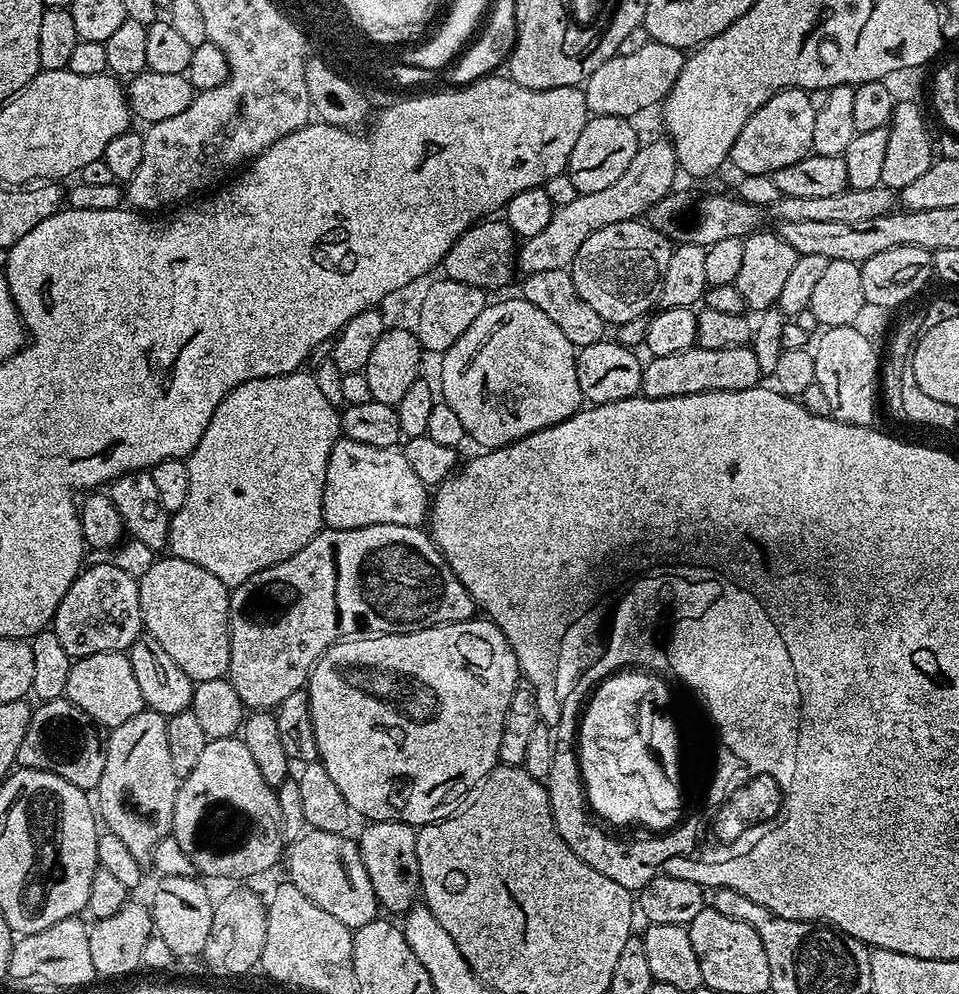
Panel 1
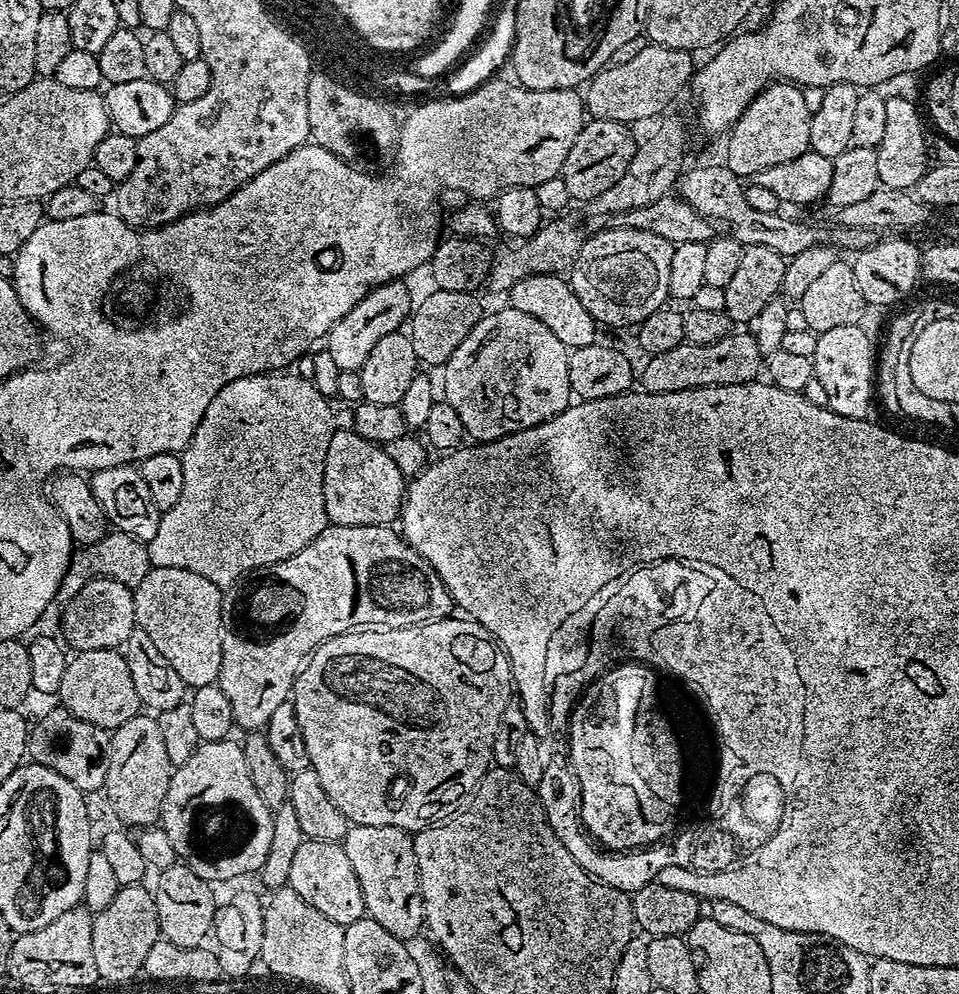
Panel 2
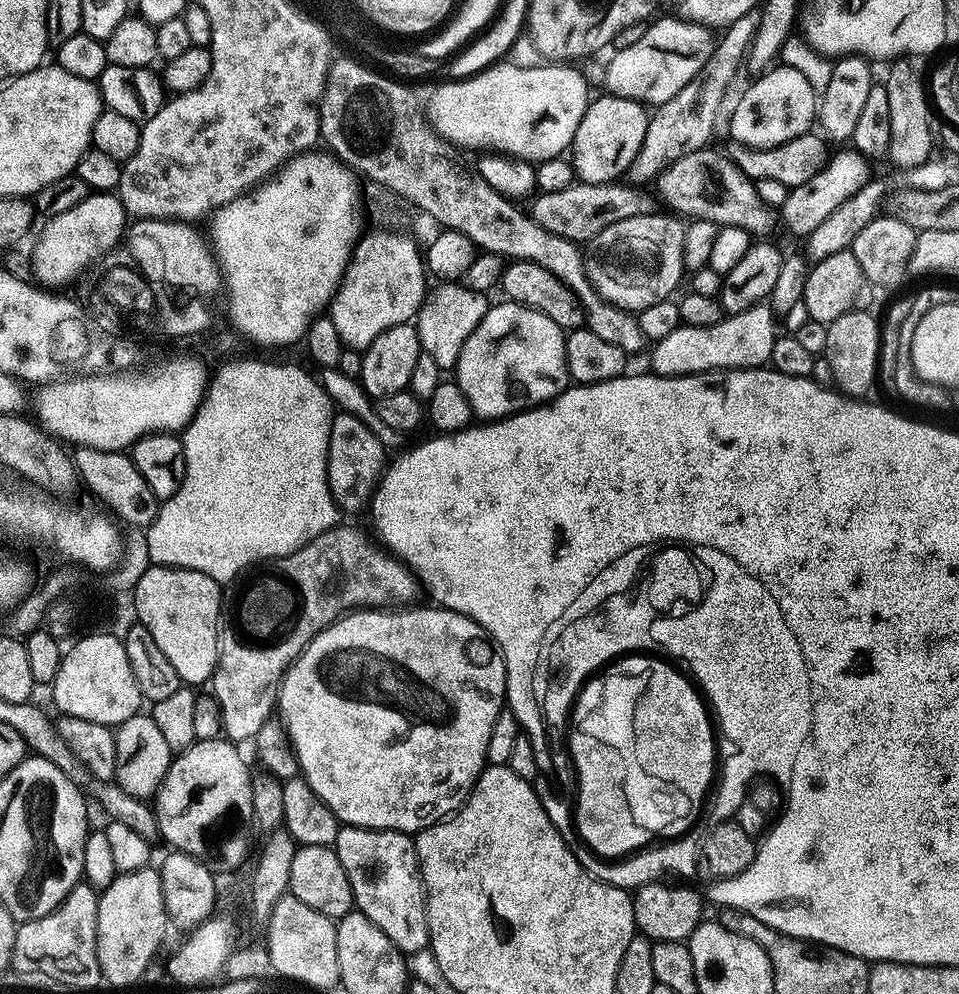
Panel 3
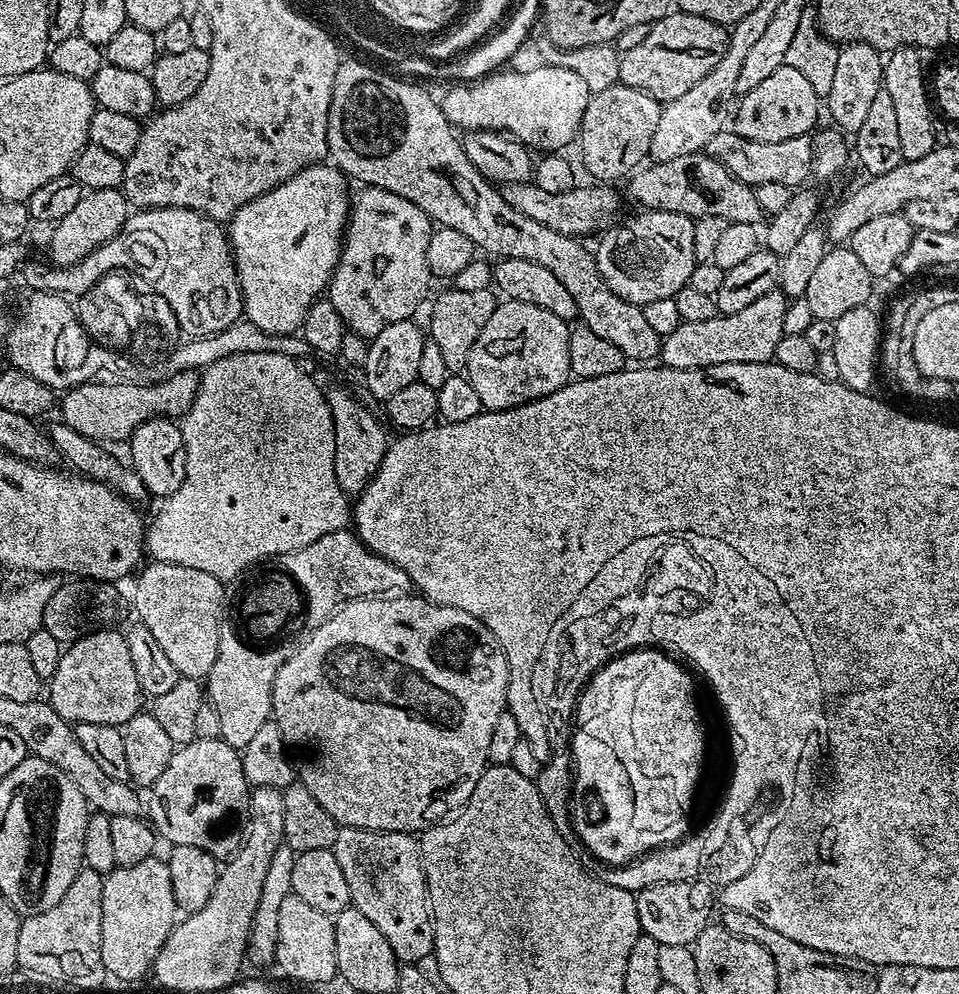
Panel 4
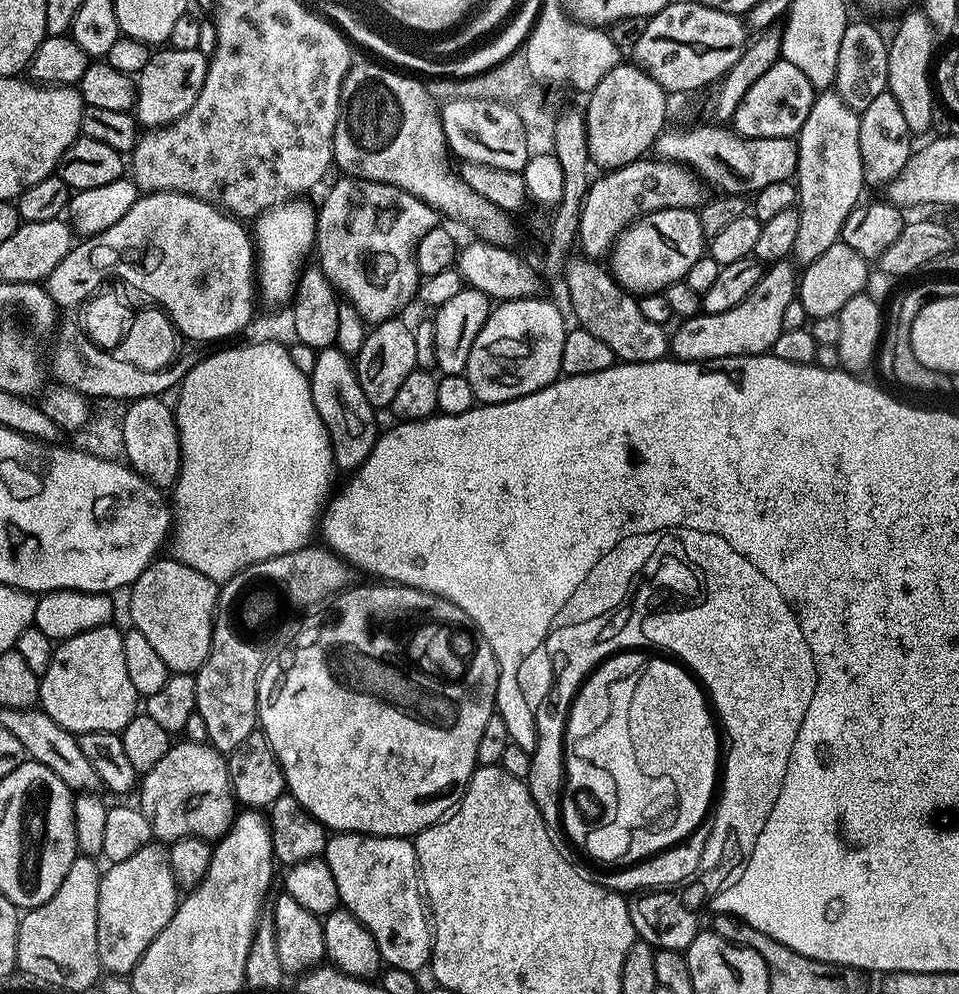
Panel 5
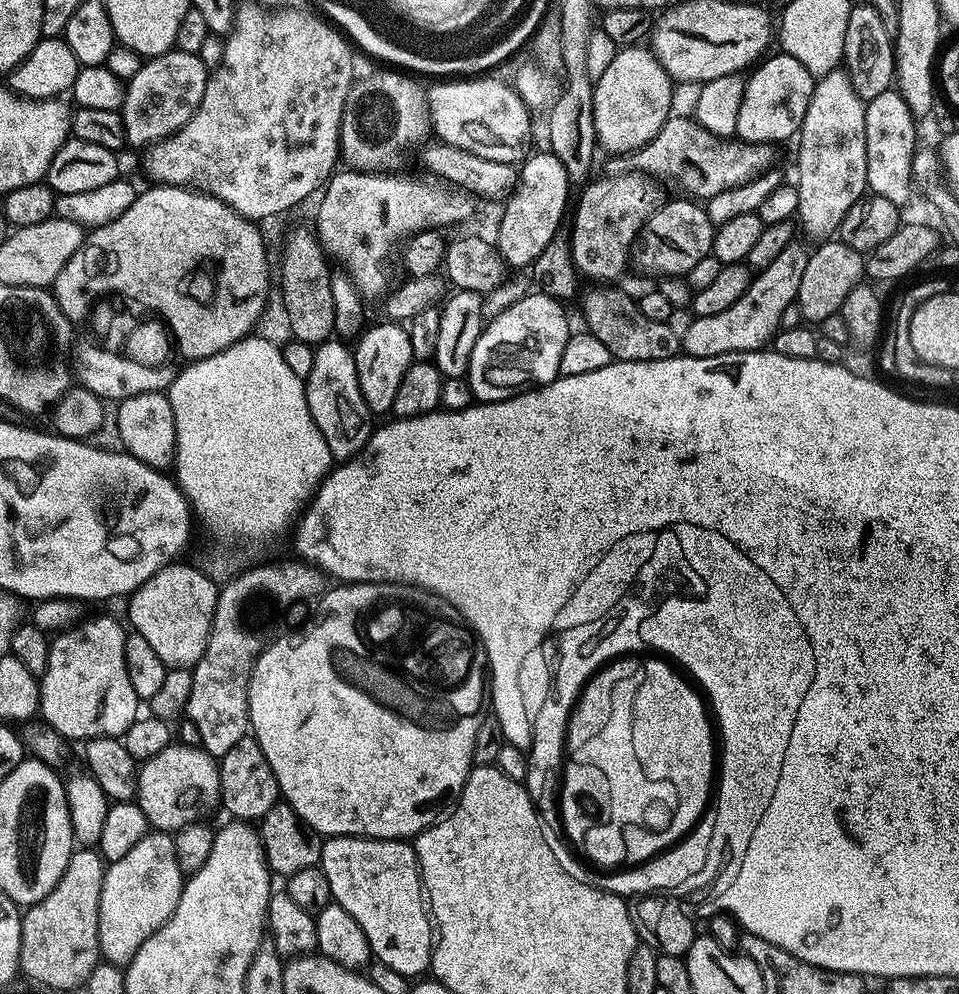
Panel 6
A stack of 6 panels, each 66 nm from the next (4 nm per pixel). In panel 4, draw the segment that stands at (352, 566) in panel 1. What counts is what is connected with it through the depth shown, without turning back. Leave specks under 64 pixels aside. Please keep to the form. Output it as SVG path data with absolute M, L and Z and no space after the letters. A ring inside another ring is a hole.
M352 530L326 534L318 538L318 542L302 546L302 550L288 552L285 556L279 557L278 564L281 564L285 568L283 571L296 581L306 605L309 625L312 626L323 624L332 617L332 613L341 607L342 601L362 600L371 597L373 593L383 593L380 591L398 576L392 563L383 556L373 556L372 551ZM228 622L221 623L218 658L214 658L214 666L206 677L206 696L214 710L218 710L222 739L231 748L242 750L250 738L254 738L254 733L269 723L272 716L272 683L286 656L280 650L243 648L236 637L237 629L233 628Z

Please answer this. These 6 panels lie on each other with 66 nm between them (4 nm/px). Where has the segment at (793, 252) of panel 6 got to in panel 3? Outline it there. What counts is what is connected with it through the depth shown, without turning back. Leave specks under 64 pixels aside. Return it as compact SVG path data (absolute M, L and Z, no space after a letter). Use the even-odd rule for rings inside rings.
M767 303L756 304L745 312L733 312L707 328L681 326L666 338L655 341L652 348L651 371L658 376L699 376L701 372L719 372L733 368L759 368L772 359L774 342L778 335L776 320Z

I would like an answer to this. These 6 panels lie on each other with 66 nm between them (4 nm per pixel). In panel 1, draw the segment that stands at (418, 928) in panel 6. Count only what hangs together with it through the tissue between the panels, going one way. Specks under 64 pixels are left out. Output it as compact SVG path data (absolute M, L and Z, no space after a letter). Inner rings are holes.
M373 820L363 826L365 828L361 830L360 836L358 835L358 843L366 874L370 874L370 882L374 886L376 901L385 913L403 914L412 907L420 892L417 829L401 820Z

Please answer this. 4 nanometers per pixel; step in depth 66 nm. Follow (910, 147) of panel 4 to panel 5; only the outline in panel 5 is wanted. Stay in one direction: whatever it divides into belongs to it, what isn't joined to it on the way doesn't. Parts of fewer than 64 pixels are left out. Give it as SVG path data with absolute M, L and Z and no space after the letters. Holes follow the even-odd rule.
M914 13L903 17L905 20L888 40L887 91L892 93L894 102L898 102L909 133L917 134L916 132L924 131L927 133L932 127L931 110L934 105L934 84L930 79L930 69L934 64L934 59L932 60L934 29L923 13Z

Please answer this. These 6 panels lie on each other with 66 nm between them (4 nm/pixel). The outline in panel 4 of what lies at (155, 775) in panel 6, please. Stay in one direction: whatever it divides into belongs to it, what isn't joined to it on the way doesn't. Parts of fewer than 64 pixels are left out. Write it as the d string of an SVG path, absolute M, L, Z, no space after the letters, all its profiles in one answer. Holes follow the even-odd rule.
M197 738L195 740L191 740L188 744L179 745L179 747L173 751L170 762L166 766L166 770L162 770L162 774L159 778L152 783L150 795L152 795L152 797L150 797L149 800L147 797L146 800L146 812L149 812L149 814L152 815L152 818L150 817L150 824L152 828L155 829L161 837L163 837L163 839L165 836L165 838L169 840L169 845L198 846L198 850L208 852L217 861L224 862L232 857L234 853L239 850L241 844L244 843L244 833L248 823L248 798L250 795L250 785L248 779L244 777L244 762L241 753L237 751L237 749L231 748L224 739L201 740Z

